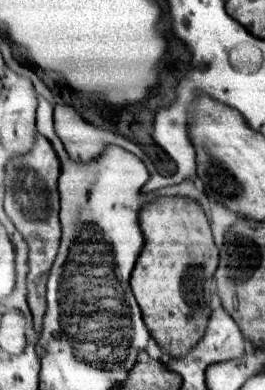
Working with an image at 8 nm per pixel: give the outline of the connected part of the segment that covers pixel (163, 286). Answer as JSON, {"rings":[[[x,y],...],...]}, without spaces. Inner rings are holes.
{"rings":[[[167,198],[167,202],[145,204],[139,212],[139,226],[145,244],[131,272],[131,290],[159,346],[169,356],[183,356],[199,342],[211,316],[209,282],[219,264],[219,248],[213,242],[209,218],[193,198],[185,202]]]}

